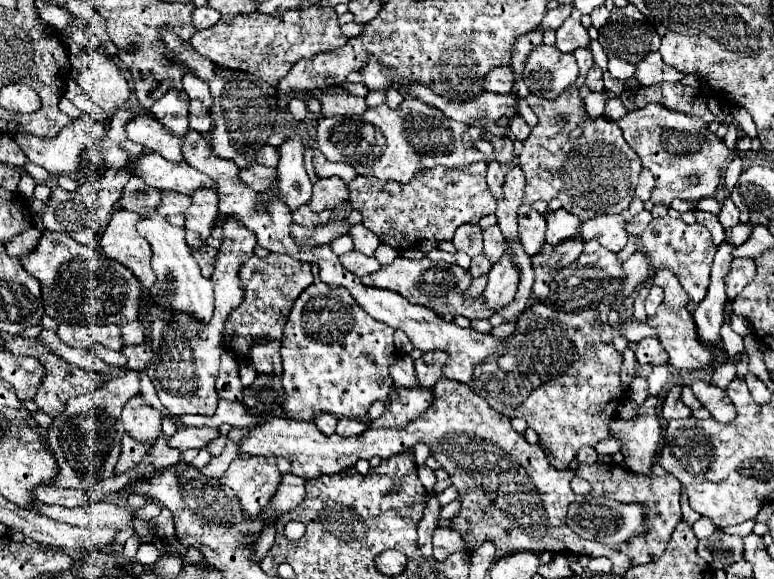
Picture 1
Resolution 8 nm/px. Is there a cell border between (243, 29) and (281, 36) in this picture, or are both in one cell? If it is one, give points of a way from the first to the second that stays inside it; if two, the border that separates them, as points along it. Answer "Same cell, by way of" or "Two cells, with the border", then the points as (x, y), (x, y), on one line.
Same cell, by way of (283, 33)

